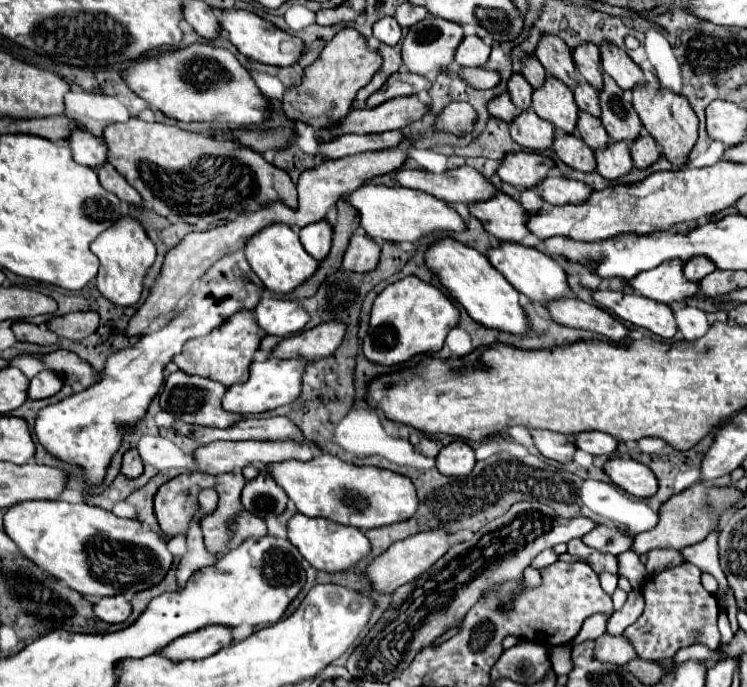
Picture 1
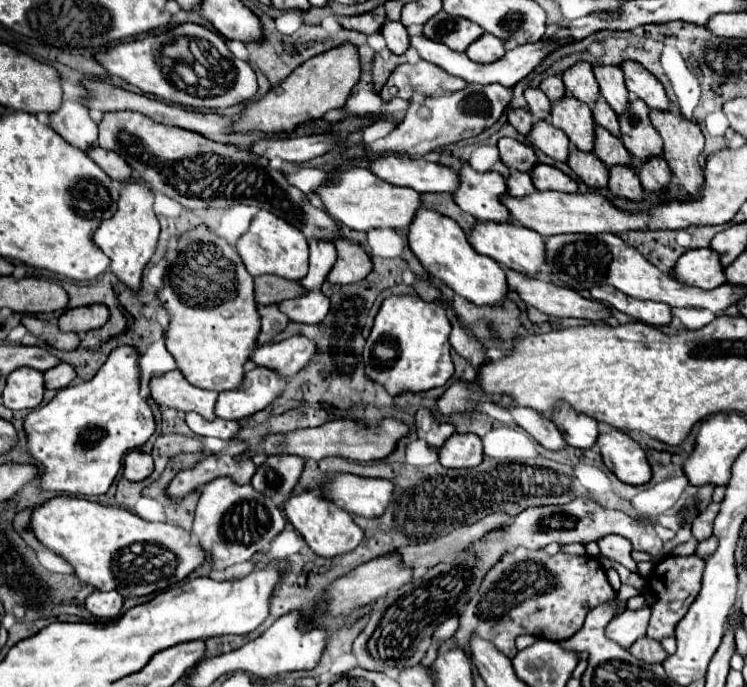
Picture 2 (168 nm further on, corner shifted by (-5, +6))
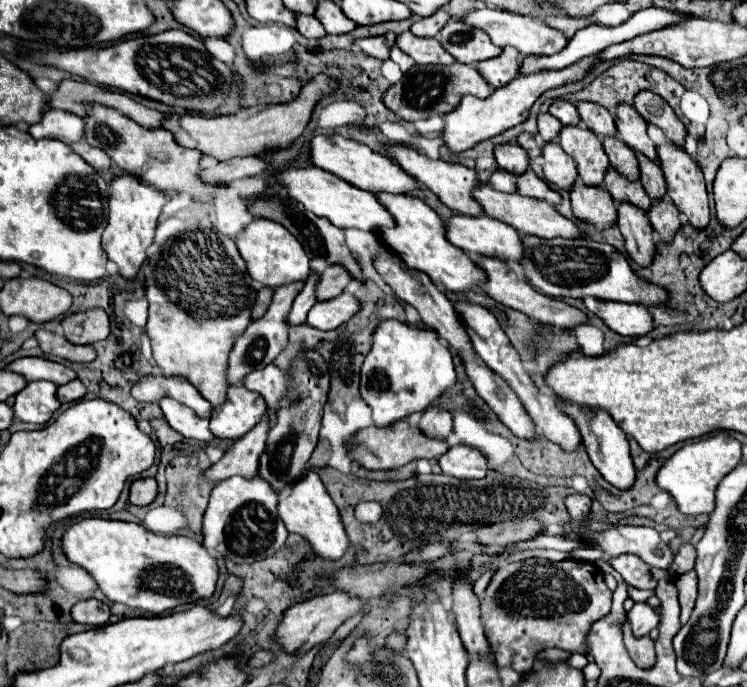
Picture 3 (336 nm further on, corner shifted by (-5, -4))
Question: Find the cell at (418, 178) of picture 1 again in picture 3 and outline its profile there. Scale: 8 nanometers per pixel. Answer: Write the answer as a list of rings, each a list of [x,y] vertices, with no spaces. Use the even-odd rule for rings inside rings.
[[[313,136],[311,140],[311,160],[317,168],[323,168],[327,172],[333,172],[335,176],[341,176],[349,184],[355,184],[357,188],[369,190],[369,192],[389,192],[389,194],[411,194],[419,190],[419,182],[409,176],[399,164],[393,160],[373,152],[365,144],[357,144],[353,140],[347,140],[343,136]]]

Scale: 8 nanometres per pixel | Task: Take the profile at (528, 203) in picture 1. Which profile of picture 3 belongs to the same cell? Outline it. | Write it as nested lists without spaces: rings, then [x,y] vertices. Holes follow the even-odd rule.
[[[501,168],[491,176],[489,184],[491,184],[495,190],[505,192],[505,194],[515,194],[515,192],[517,192],[517,176],[513,176],[513,174],[509,174],[509,172],[501,170]]]

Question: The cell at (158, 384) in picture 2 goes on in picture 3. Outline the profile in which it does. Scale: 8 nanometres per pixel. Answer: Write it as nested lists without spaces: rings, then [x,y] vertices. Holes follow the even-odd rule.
[[[145,376],[133,386],[133,398],[139,402],[159,402],[161,398],[177,400],[191,408],[197,416],[209,418],[213,406],[183,378],[167,378],[167,376]]]

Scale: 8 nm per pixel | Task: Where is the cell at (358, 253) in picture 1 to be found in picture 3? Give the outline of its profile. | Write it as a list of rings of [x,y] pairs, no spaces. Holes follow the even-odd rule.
[[[331,264],[321,272],[319,284],[317,284],[317,300],[331,300],[335,296],[339,296],[347,284],[353,278],[349,276],[347,268],[343,268],[341,264]]]

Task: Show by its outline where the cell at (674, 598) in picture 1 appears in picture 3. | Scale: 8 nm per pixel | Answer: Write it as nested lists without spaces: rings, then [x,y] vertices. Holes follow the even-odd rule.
[[[685,572],[675,578],[677,590],[679,590],[679,604],[681,604],[681,624],[685,624],[693,612],[695,598],[697,598],[697,574]]]

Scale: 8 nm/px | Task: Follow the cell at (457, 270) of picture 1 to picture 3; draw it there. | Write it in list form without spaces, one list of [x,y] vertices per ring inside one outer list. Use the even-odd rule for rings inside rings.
[[[377,194],[379,202],[385,204],[385,208],[393,214],[397,226],[395,228],[383,228],[379,232],[379,238],[401,256],[401,260],[415,270],[421,270],[425,274],[429,274],[429,278],[433,282],[441,282],[445,286],[445,290],[455,292],[455,294],[465,294],[469,288],[477,288],[479,284],[483,284],[487,280],[485,270],[479,270],[479,264],[475,264],[461,248],[453,246],[447,240],[447,230],[445,230],[445,222],[441,220],[441,216],[431,210],[425,202],[421,202],[419,198],[411,198],[411,196],[391,196],[391,194]]]

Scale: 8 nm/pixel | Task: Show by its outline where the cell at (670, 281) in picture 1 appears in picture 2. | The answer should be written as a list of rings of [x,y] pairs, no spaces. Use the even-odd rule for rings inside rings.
[[[699,248],[685,252],[671,272],[679,282],[697,288],[717,288],[727,282],[725,266],[719,262],[719,254],[711,248]]]

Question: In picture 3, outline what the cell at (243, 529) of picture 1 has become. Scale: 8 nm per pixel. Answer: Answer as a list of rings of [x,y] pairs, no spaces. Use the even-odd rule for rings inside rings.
[[[241,476],[227,478],[215,484],[209,506],[203,516],[203,546],[217,558],[225,558],[233,564],[251,564],[273,556],[287,540],[287,528],[277,516],[277,494],[273,488],[259,480],[245,480]]]

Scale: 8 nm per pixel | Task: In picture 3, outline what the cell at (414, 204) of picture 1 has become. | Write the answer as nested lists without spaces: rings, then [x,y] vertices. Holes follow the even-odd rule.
[[[289,168],[283,174],[279,174],[281,184],[289,188],[289,196],[297,202],[301,202],[309,212],[315,216],[327,218],[337,228],[359,228],[365,232],[379,232],[381,228],[393,228],[395,220],[389,214],[389,210],[377,200],[375,194],[365,192],[339,176],[321,170],[321,168]]]

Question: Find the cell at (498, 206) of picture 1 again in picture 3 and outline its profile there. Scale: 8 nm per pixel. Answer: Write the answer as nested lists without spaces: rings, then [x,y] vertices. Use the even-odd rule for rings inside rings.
[[[391,146],[389,148],[389,158],[395,160],[407,174],[411,174],[415,180],[419,180],[419,184],[423,184],[425,188],[429,188],[431,192],[435,192],[439,196],[439,200],[451,208],[455,214],[463,214],[463,216],[477,216],[477,214],[483,214],[481,212],[481,206],[477,206],[477,202],[473,202],[473,188],[477,188],[479,178],[477,178],[477,172],[463,166],[463,164],[457,164],[457,162],[445,162],[445,160],[431,160],[419,152],[415,152],[413,148],[407,148],[407,146]]]

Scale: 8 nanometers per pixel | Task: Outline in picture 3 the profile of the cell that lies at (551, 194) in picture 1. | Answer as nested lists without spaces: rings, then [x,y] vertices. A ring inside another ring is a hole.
[[[529,170],[517,178],[517,190],[519,190],[519,194],[525,194],[525,196],[537,198],[537,200],[545,200],[553,206],[561,204],[561,194],[557,190],[549,188],[545,180],[537,178],[537,174],[533,170]]]

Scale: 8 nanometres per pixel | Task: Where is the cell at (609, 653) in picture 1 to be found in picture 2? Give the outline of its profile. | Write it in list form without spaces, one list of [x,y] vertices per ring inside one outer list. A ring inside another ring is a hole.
[[[643,606],[639,610],[629,610],[627,608],[609,622],[605,632],[617,644],[629,648],[637,638],[645,636],[649,616],[651,616],[651,606]]]

